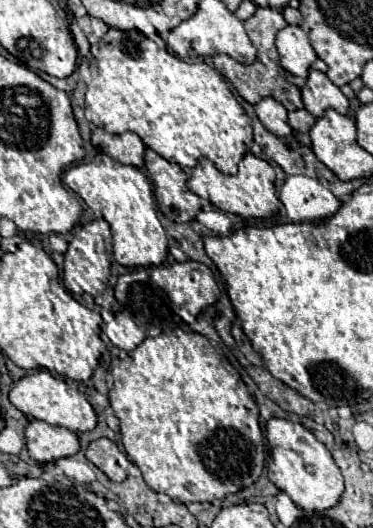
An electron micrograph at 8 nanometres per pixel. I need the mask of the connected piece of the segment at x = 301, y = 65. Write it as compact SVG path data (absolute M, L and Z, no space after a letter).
M288 25L276 35L276 47L280 55L280 65L292 75L306 79L310 65L316 61L316 53L310 47L308 35L300 27Z

